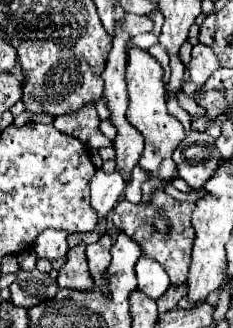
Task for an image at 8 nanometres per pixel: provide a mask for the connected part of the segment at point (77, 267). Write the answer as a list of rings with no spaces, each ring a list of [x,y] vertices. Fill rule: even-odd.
[[[78,244],[74,248],[68,248],[66,264],[58,274],[58,286],[60,288],[74,288],[74,290],[90,290],[94,282],[90,280],[84,244]]]

